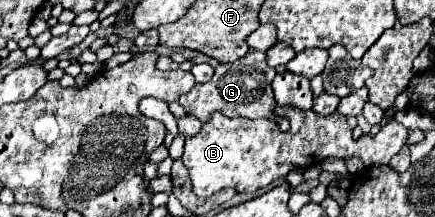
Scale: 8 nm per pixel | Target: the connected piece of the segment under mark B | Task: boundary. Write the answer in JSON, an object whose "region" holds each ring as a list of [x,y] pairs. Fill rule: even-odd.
{"region":[[[276,107],[276,111],[292,119],[292,129],[280,131],[280,127],[270,119],[250,121],[238,117],[226,123],[224,115],[212,115],[208,125],[202,125],[198,135],[186,139],[182,161],[190,173],[196,195],[208,197],[224,187],[232,187],[238,193],[254,193],[288,175],[292,167],[310,167],[326,157],[358,157],[366,167],[386,165],[408,143],[408,129],[398,121],[382,125],[380,133],[374,137],[362,135],[354,141],[352,129],[340,113],[322,117],[314,111],[300,111],[294,107]]]}

